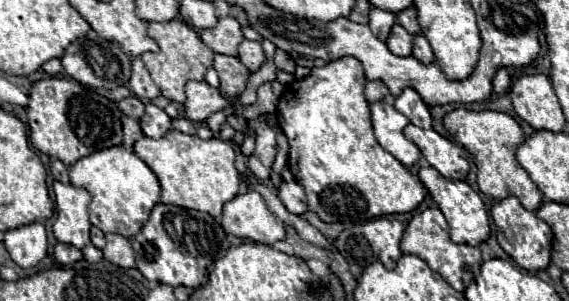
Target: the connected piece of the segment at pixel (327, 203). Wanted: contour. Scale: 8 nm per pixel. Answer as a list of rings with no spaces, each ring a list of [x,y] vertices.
[[[342,57],[326,63],[324,67],[314,67],[312,73],[300,81],[294,81],[290,89],[284,89],[278,103],[278,125],[286,133],[290,143],[288,169],[294,179],[306,189],[308,209],[314,211],[322,221],[350,221],[366,223],[380,215],[390,213],[410,213],[426,197],[424,185],[414,177],[398,159],[380,147],[374,137],[370,123],[370,105],[364,97],[364,69],[356,57]]]

